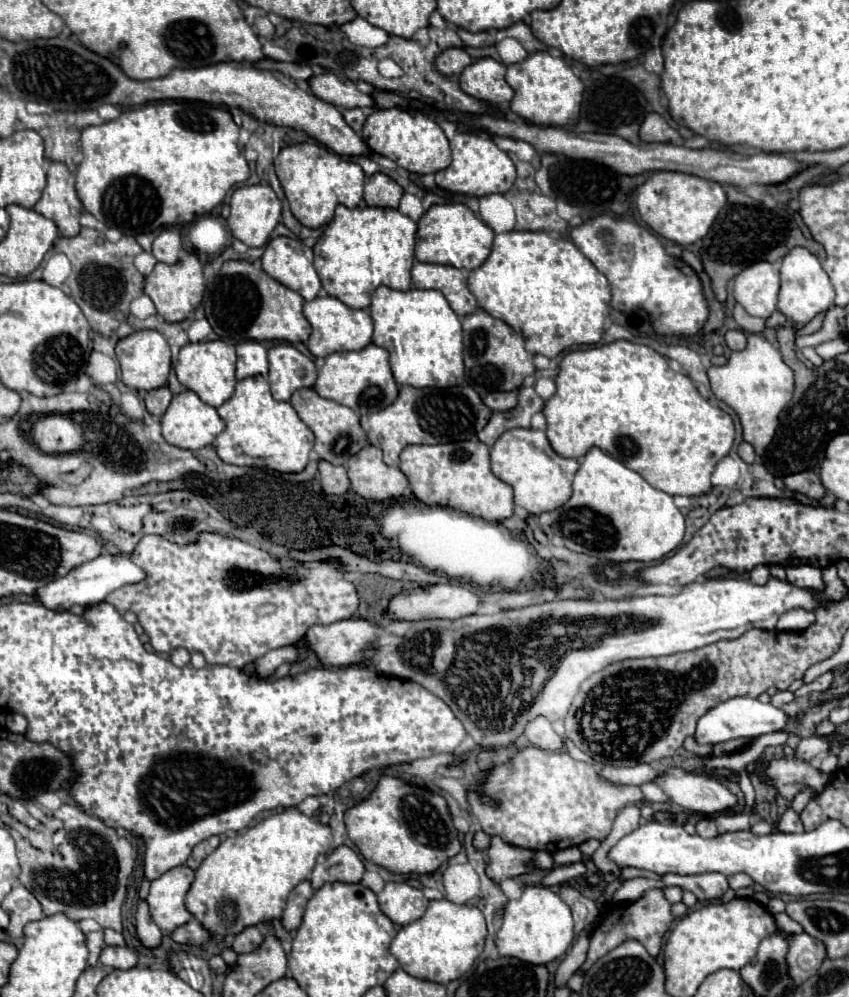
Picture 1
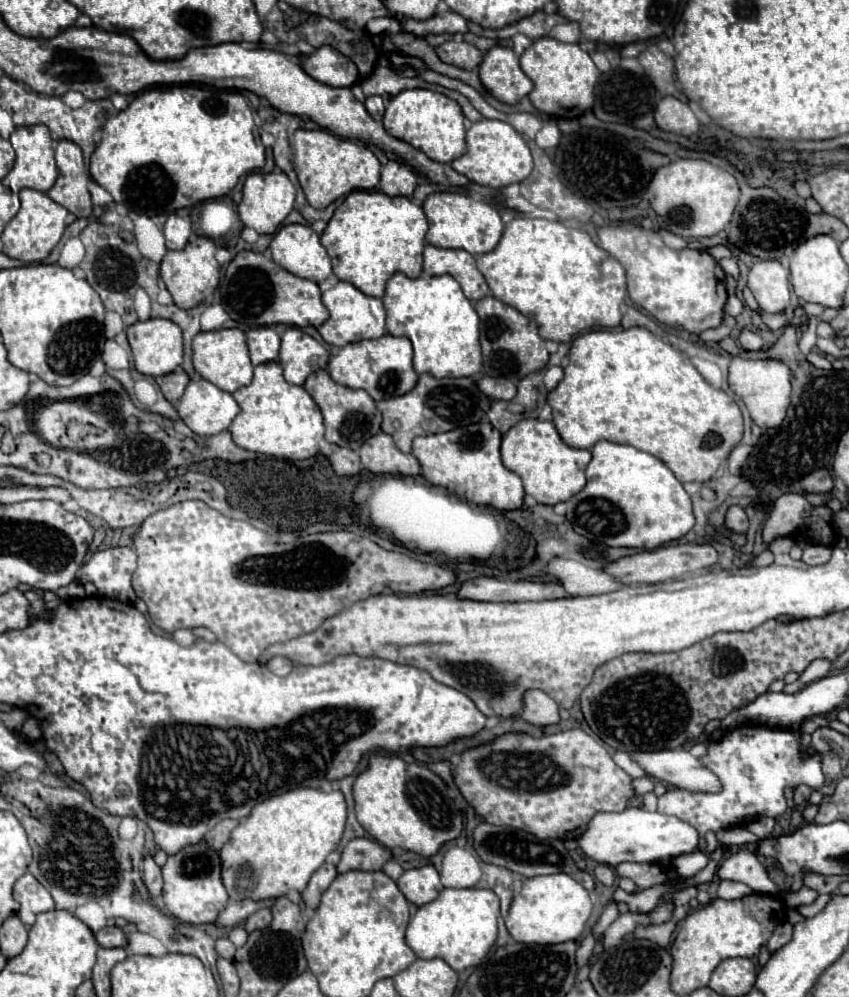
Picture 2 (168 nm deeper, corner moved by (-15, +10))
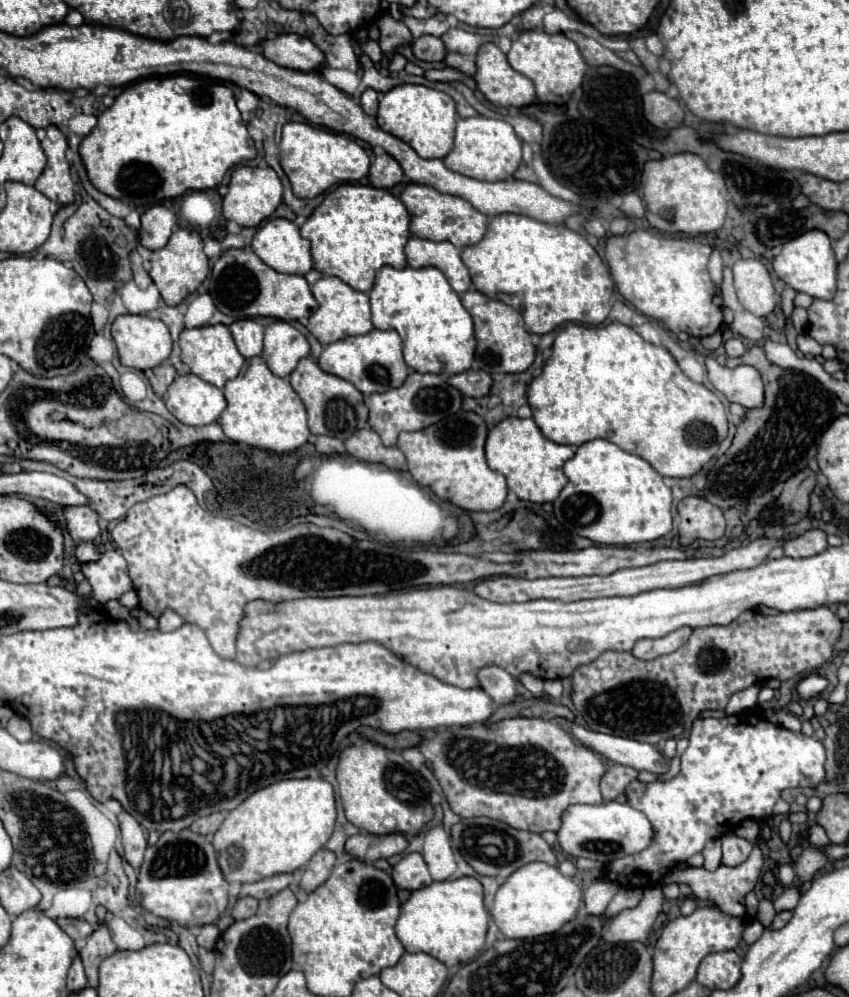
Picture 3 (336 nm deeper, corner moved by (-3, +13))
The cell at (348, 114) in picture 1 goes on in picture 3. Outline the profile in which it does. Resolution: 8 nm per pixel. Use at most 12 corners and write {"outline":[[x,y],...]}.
{"outline":[[365,90],[359,100],[367,114],[377,114],[377,92]]}

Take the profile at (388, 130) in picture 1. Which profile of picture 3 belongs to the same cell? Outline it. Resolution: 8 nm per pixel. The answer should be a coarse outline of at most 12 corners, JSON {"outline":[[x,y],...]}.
{"outline":[[419,84],[381,94],[377,122],[421,158],[453,148],[449,94]]}

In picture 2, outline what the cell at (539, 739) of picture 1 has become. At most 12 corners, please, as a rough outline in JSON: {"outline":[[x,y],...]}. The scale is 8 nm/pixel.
{"outline":[[543,691],[523,695],[521,717],[533,725],[559,723],[559,705]]}

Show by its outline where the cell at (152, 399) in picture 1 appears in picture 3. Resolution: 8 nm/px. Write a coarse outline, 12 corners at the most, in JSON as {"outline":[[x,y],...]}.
{"outline":[[171,364],[155,366],[149,384],[157,396],[165,396],[177,372]]}

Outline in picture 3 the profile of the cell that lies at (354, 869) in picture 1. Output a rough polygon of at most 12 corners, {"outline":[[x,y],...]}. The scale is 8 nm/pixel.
{"outline":[[357,834],[345,852],[357,860],[379,860],[407,848],[403,834]]}

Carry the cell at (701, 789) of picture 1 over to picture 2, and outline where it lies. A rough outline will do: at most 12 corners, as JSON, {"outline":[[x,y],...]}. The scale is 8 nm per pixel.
{"outline":[[685,749],[637,751],[647,775],[687,791],[719,791],[719,779]]}

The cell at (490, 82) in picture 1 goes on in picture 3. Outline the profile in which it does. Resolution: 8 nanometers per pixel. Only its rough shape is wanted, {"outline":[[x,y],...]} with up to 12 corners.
{"outline":[[485,42],[473,80],[497,108],[521,108],[535,100],[529,78]]}

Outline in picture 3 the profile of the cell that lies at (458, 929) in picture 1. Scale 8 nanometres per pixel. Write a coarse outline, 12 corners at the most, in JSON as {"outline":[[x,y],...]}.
{"outline":[[477,878],[411,892],[395,932],[407,952],[471,962],[489,912]]}

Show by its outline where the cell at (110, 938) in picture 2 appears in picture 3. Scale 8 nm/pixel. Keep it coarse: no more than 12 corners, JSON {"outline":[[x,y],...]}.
{"outline":[[61,918],[57,924],[73,938],[87,938],[93,926],[85,920]]}

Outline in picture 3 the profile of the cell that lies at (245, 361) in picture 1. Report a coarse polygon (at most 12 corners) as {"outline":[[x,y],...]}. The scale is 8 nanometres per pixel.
{"outline":[[251,318],[229,326],[243,358],[263,352],[263,326]]}

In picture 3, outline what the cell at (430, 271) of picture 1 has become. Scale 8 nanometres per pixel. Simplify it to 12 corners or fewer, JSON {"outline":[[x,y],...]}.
{"outline":[[413,236],[405,246],[411,268],[439,268],[457,294],[471,274],[451,242]]}

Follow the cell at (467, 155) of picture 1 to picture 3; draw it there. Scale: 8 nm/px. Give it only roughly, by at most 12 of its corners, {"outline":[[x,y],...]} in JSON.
{"outline":[[505,120],[457,122],[449,170],[485,182],[509,180],[521,140]]}

